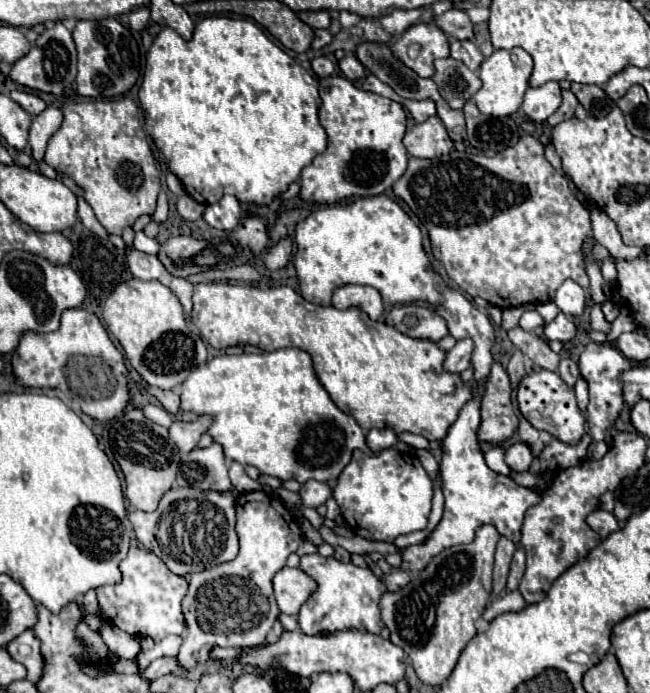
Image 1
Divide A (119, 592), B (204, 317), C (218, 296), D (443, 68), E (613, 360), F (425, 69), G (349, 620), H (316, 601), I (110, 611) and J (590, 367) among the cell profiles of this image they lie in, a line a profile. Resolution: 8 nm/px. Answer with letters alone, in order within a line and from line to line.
A I
B C
D
E J
F
G H

